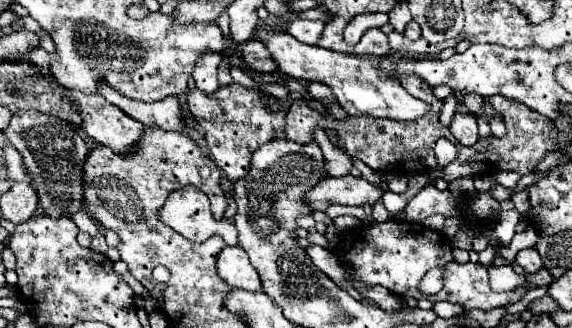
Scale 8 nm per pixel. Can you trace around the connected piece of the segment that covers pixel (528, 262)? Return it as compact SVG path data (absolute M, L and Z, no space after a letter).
M525 248L517 254L517 264L525 270L525 272L537 272L543 268L543 260L539 256L539 252L535 248Z

